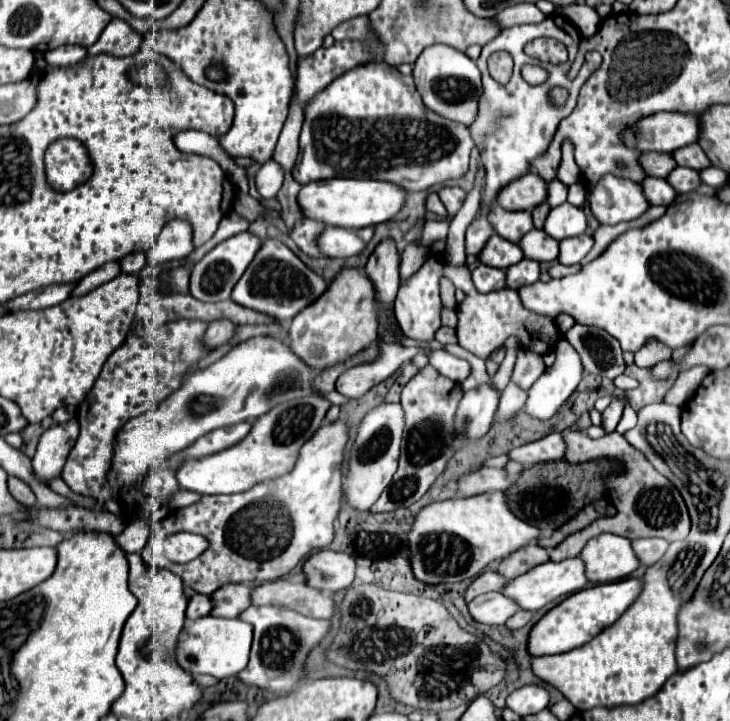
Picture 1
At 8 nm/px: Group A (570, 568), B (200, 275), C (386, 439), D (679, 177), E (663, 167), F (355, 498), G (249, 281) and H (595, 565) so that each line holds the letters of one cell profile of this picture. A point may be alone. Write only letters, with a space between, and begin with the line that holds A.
A
B
C F
D
E
G
H

